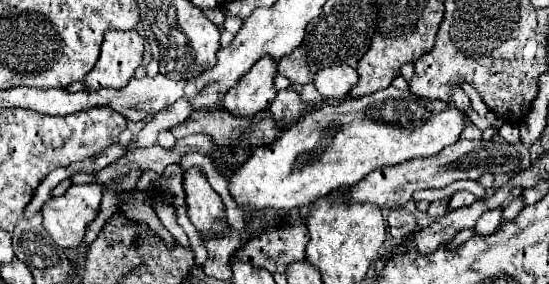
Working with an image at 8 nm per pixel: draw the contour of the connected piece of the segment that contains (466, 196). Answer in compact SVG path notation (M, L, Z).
M455 192L451 198L449 198L449 208L463 208L467 204L473 204L477 198L469 192Z

